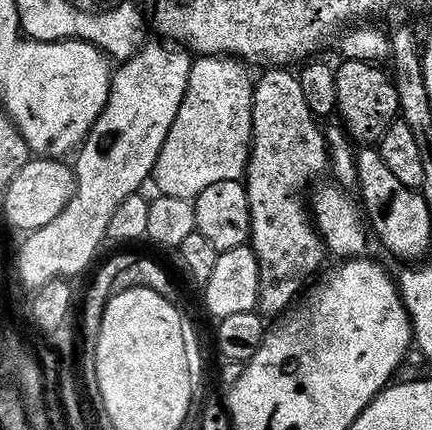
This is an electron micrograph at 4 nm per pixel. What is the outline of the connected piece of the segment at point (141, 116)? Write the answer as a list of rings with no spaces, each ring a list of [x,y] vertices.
[[[148,41],[130,60],[120,62],[112,70],[107,83],[105,127],[149,127],[161,125],[153,120],[173,121],[173,111],[184,102],[194,60],[185,53],[177,53],[165,66],[168,59],[161,44]]]

